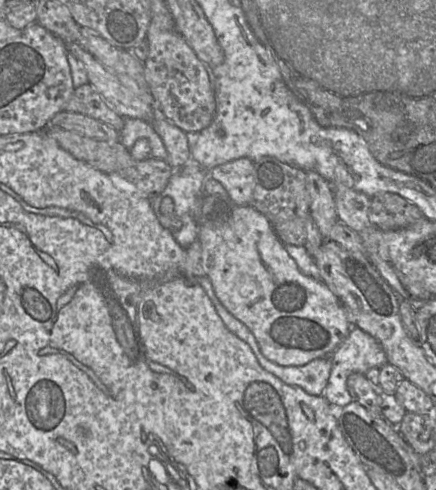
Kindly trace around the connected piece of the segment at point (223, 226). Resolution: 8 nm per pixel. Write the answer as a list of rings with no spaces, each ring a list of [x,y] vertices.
[[[235,206],[199,223],[198,241],[208,252],[209,278],[224,308],[254,335],[262,355],[280,366],[303,366],[315,359],[331,357],[352,329],[340,300],[319,279],[304,275],[288,254],[269,220],[251,206]]]

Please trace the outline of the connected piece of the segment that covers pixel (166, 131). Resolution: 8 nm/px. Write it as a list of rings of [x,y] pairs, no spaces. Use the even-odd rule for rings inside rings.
[[[157,108],[155,117],[149,123],[163,141],[170,166],[177,169],[185,165],[191,159],[185,131],[166,120]]]

